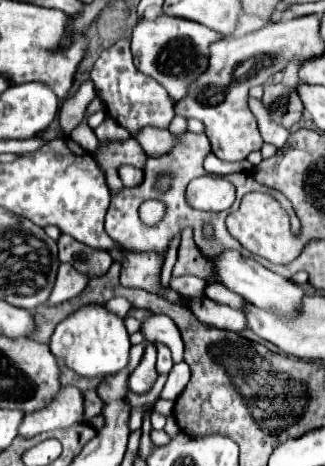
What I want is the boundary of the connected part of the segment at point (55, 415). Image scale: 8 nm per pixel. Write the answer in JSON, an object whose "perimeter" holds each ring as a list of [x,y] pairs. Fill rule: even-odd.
{"perimeter":[[[62,385],[62,391],[54,395],[54,403],[50,403],[50,407],[24,415],[18,427],[18,435],[34,437],[38,433],[66,429],[82,421],[84,421],[84,399],[80,389],[74,385]]]}

